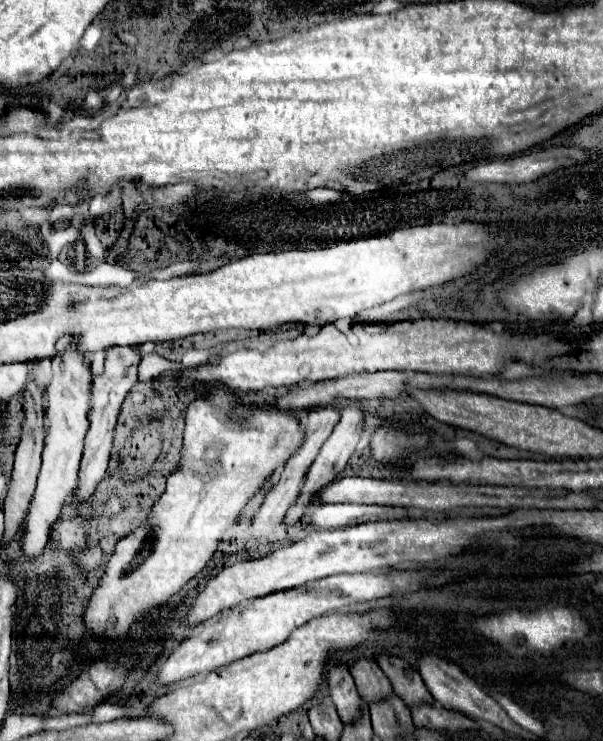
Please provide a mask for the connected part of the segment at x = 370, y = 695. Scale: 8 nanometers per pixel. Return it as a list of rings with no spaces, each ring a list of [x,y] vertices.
[[[362,658],[360,662],[356,662],[356,666],[350,668],[356,686],[358,686],[358,694],[362,696],[362,700],[366,702],[366,706],[378,702],[378,700],[386,700],[392,692],[390,680],[386,678],[386,674],[378,668],[378,664],[374,660]]]

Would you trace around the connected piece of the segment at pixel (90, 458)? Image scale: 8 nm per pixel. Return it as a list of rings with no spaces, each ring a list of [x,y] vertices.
[[[110,348],[106,356],[106,368],[104,372],[94,380],[92,384],[92,400],[90,400],[90,428],[86,432],[84,440],[84,452],[82,452],[82,462],[80,462],[80,472],[78,472],[78,486],[74,490],[74,504],[86,504],[88,498],[94,494],[98,482],[106,474],[106,466],[110,460],[110,450],[112,450],[112,434],[116,426],[116,416],[120,412],[120,406],[130,392],[130,388],[138,382],[138,362],[140,356],[132,348]]]

